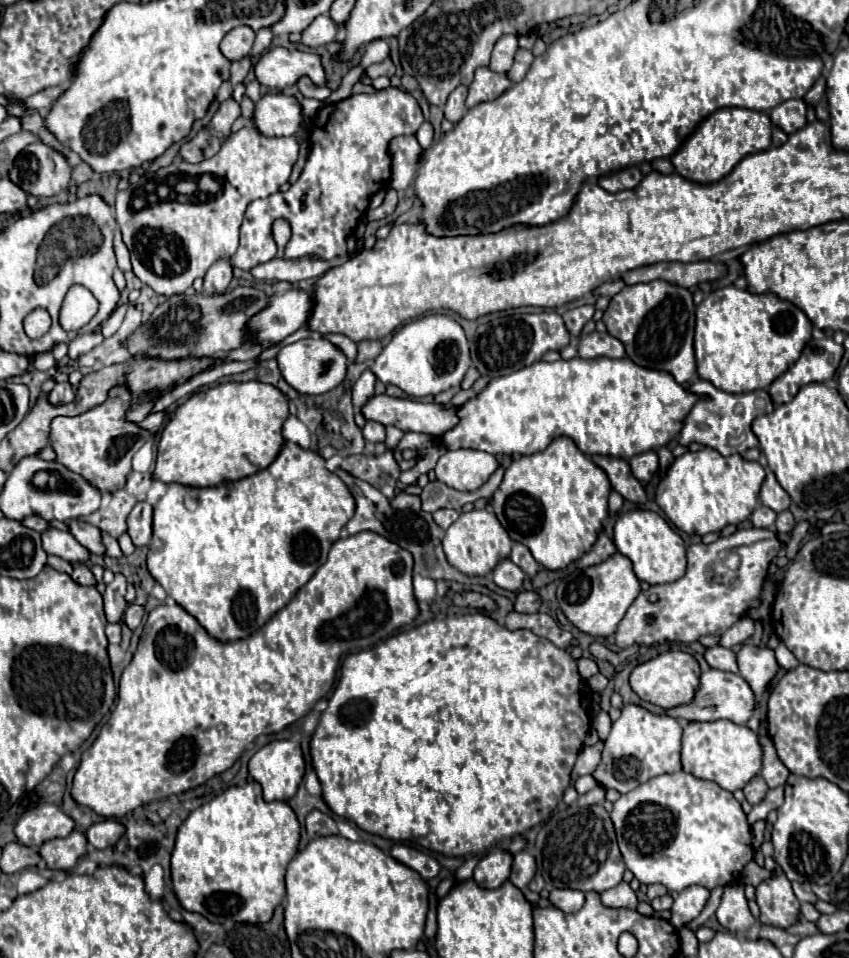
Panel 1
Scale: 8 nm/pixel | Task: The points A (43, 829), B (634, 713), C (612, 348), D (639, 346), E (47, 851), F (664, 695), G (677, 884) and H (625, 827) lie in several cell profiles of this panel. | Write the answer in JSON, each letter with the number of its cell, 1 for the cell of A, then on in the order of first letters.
{"A":1,"B":2,"C":3,"D":4,"E":5,"F":6,"G":7,"H":7}

